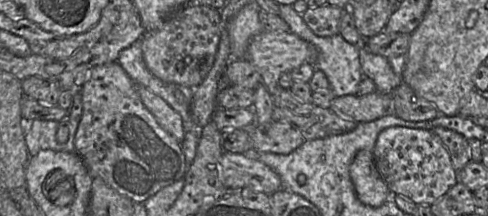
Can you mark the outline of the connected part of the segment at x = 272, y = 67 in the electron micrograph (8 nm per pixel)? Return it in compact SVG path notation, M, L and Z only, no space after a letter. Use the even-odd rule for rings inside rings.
M262 31L250 42L244 59L257 69L262 77L262 83L267 88L269 94L273 96L280 90L278 80L281 74L290 73L304 63L315 65L316 51L308 42L291 31Z

